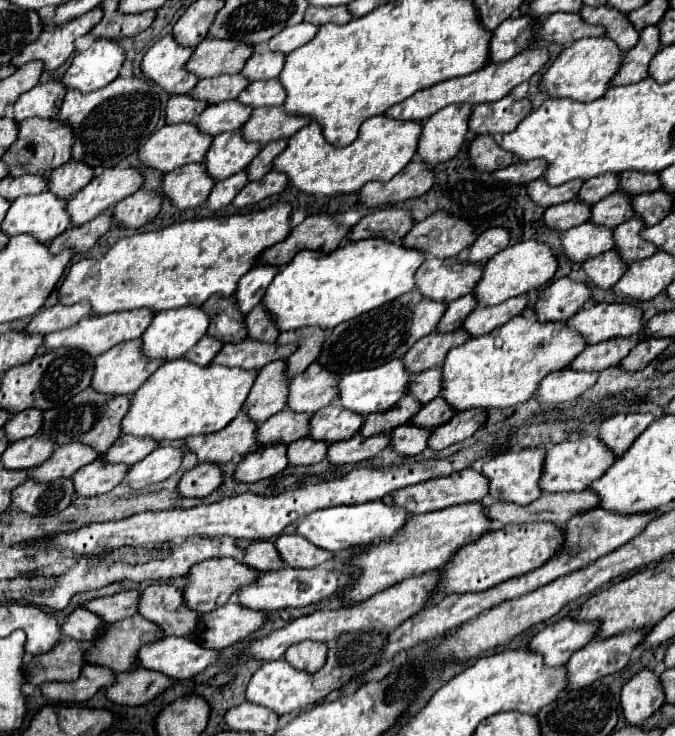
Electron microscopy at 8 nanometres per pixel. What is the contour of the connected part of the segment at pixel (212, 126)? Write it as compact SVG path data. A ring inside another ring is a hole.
M226 100L220 104L212 104L208 106L200 118L198 118L198 128L206 134L222 134L222 132L234 132L240 130L240 126L244 122L248 122L248 118L252 116L252 106L244 106L242 102L236 100Z

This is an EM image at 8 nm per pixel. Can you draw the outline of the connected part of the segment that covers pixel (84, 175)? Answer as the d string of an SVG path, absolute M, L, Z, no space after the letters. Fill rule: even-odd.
M70 160L64 166L52 170L48 178L48 190L60 198L70 198L86 184L90 184L92 178L94 178L94 168L90 168L86 162Z

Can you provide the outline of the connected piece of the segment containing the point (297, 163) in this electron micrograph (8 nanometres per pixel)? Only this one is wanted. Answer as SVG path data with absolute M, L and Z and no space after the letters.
M388 116L368 118L362 124L356 142L344 148L326 142L320 126L312 122L302 130L298 130L288 140L288 148L274 160L274 168L288 174L290 184L296 186L298 190L306 194L322 194L322 196L358 192L370 180L388 182L412 160L422 132L422 122L416 120L406 120L402 124L400 122L402 120L392 120Z

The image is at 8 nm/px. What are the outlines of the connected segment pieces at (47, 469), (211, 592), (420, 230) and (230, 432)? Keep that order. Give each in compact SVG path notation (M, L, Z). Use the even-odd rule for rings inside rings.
M80 442L58 446L42 466L38 466L34 472L30 472L32 480L38 482L52 482L56 478L70 478L76 470L82 466L94 462L98 458L98 452L92 450L92 446L84 446Z
M234 558L204 560L204 562L192 566L192 570L186 576L186 586L182 588L184 602L186 602L186 606L190 606L190 610L196 610L200 614L216 610L216 608L224 606L228 602L228 598L232 594L236 594L236 590L240 590L242 586L248 586L250 582L254 582L258 578L258 574L260 572L256 572L254 568L248 568L246 564L242 564Z
M434 212L422 222L416 222L410 234L402 240L406 248L416 248L428 256L454 258L476 240L476 226L452 214Z
M240 412L224 430L190 436L186 444L198 456L200 462L226 464L234 456L244 456L262 446L256 438L256 430L258 424L254 424L248 414Z

